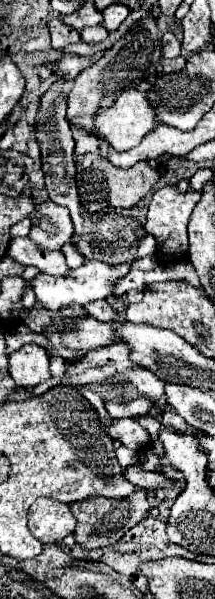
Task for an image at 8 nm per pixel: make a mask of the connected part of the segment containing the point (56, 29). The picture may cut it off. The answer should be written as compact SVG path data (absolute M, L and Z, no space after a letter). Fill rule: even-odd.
M56 17L48 23L50 35L52 35L52 47L54 49L64 49L66 45L78 43L80 41L80 33L76 29L70 29L70 25L66 25L62 21L62 17Z

